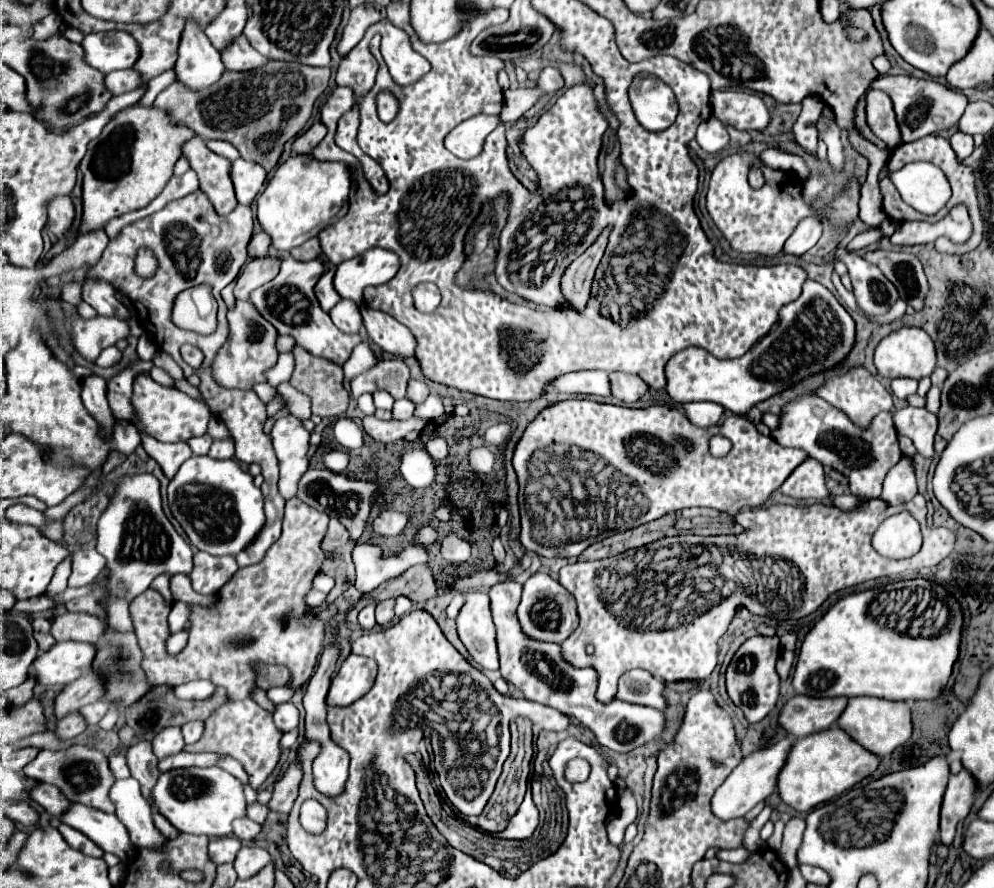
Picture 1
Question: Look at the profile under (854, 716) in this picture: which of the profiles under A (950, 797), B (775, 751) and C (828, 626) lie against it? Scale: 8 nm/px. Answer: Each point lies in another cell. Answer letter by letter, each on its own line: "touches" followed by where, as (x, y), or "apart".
A: apart
B: apart
C: touches (879, 698)

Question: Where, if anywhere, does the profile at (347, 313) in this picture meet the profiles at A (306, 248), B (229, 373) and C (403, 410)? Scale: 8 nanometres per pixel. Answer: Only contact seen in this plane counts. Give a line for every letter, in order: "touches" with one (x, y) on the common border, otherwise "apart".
A: apart
B: apart
C: apart

